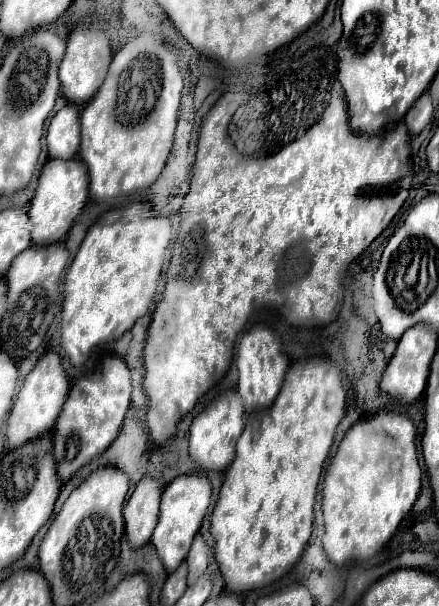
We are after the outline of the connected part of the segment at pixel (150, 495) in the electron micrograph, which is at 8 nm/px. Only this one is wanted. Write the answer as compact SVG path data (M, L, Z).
M145 475L129 501L123 507L123 517L125 517L125 539L129 541L131 547L141 547L145 545L153 529L157 525L157 515L159 515L159 497L161 497L161 483L153 475Z

